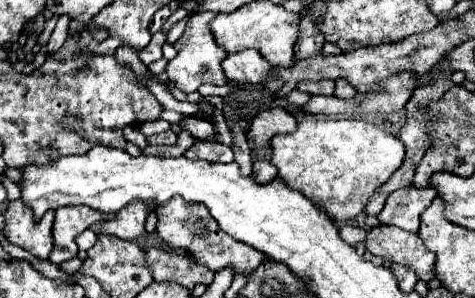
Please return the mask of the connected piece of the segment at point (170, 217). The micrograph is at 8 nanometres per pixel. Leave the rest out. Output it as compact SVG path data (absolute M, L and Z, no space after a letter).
M174 196L172 200L168 200L168 204L162 204L156 208L156 216L158 216L156 232L162 236L162 240L176 250L184 250L192 254L198 264L204 264L212 272L232 268L234 274L238 272L250 274L256 266L264 264L264 260L270 260L262 252L256 252L252 246L232 240L232 236L222 232L216 220L212 220L204 204L188 204L184 200L178 200L178 196Z

